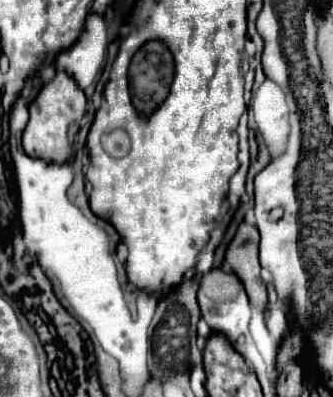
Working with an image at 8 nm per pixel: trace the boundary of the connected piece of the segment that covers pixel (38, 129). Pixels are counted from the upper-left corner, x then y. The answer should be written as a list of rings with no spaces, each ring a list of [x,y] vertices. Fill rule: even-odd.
[[[58,70],[50,82],[42,86],[36,100],[30,104],[30,120],[22,134],[24,152],[34,158],[44,158],[48,162],[66,162],[70,158],[70,146],[80,128],[80,118],[86,112],[86,96],[76,80]]]

